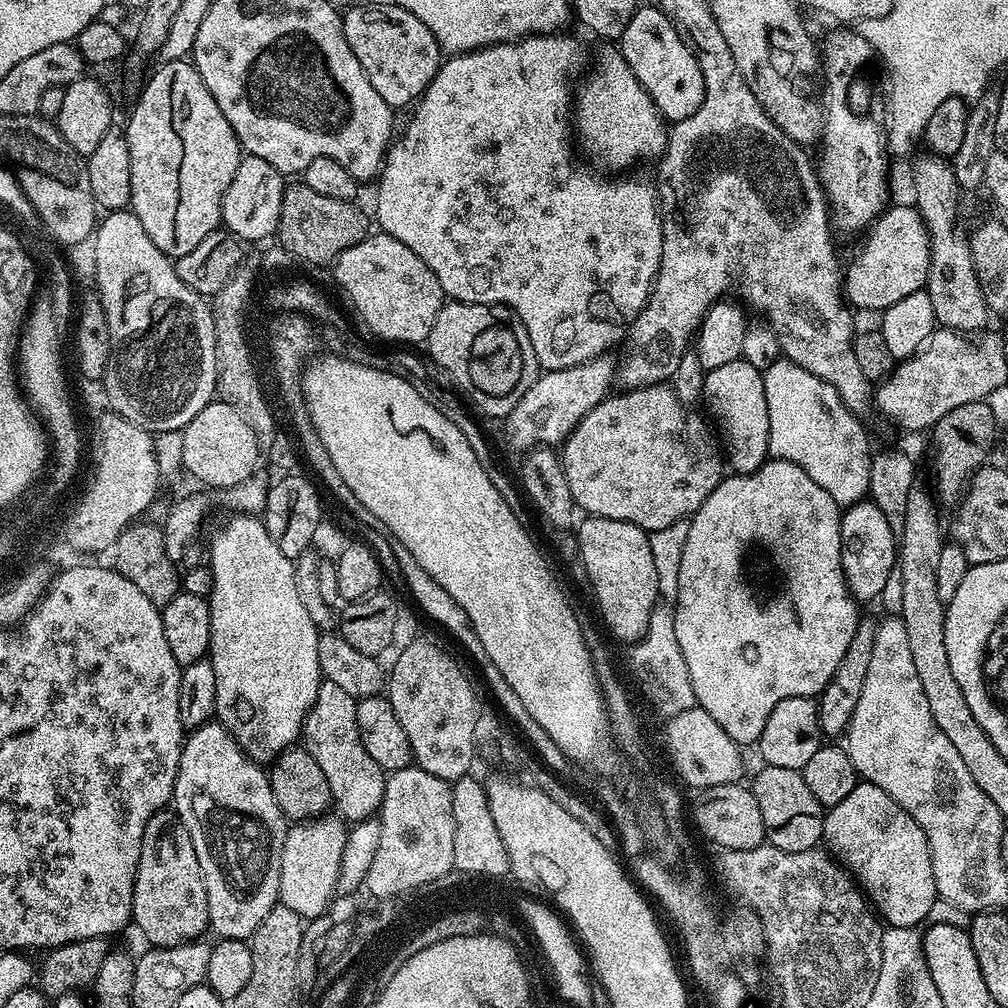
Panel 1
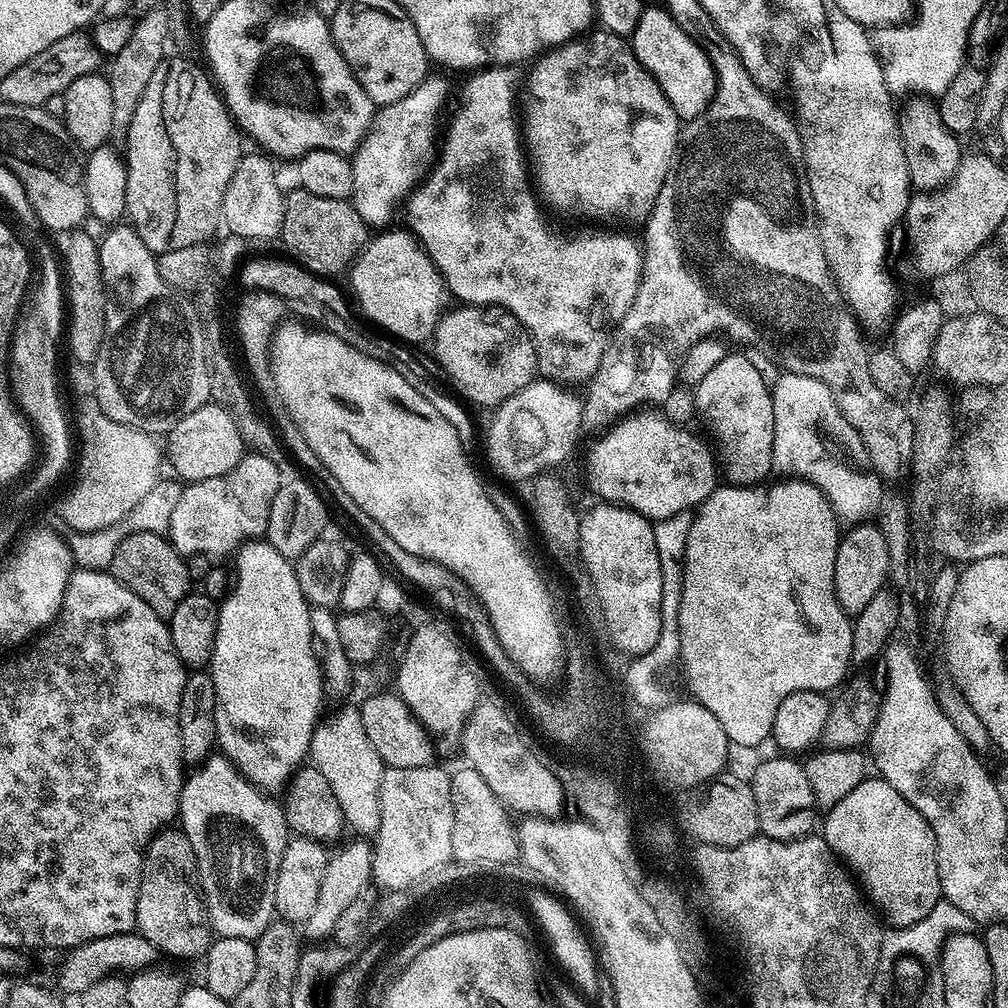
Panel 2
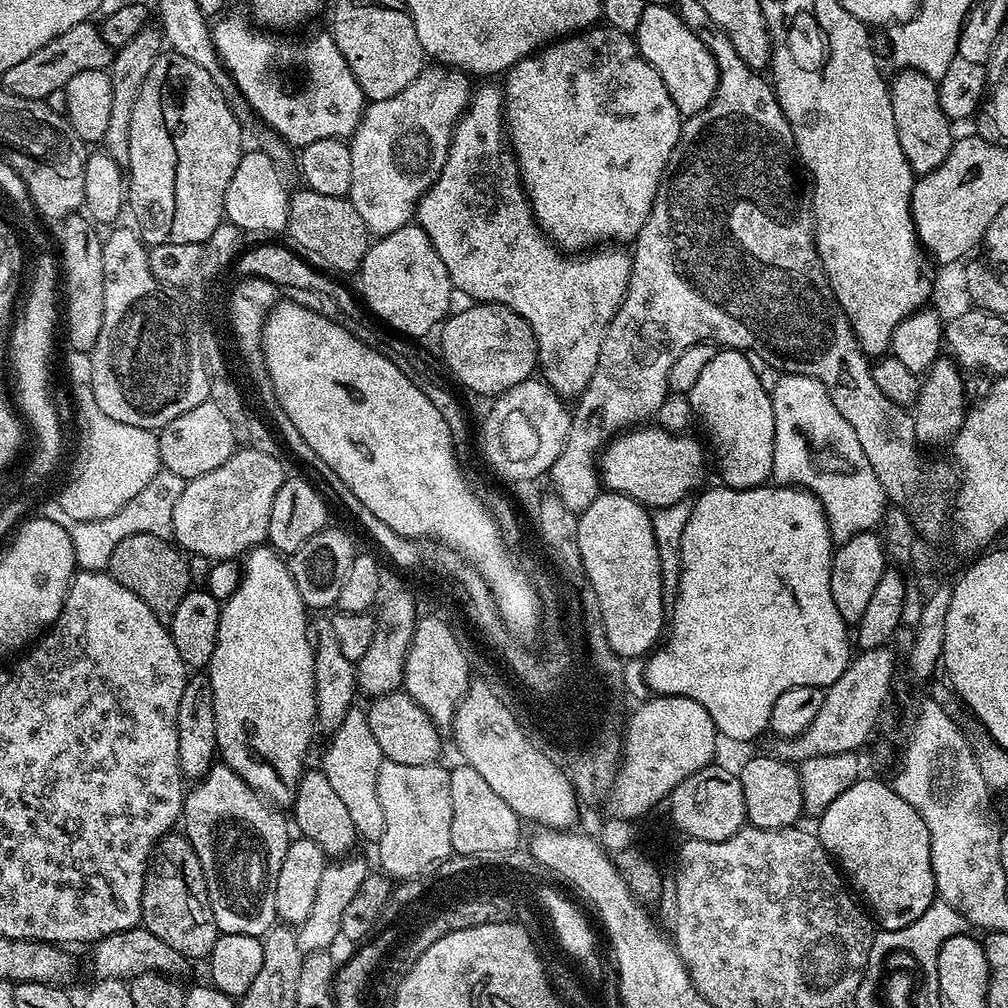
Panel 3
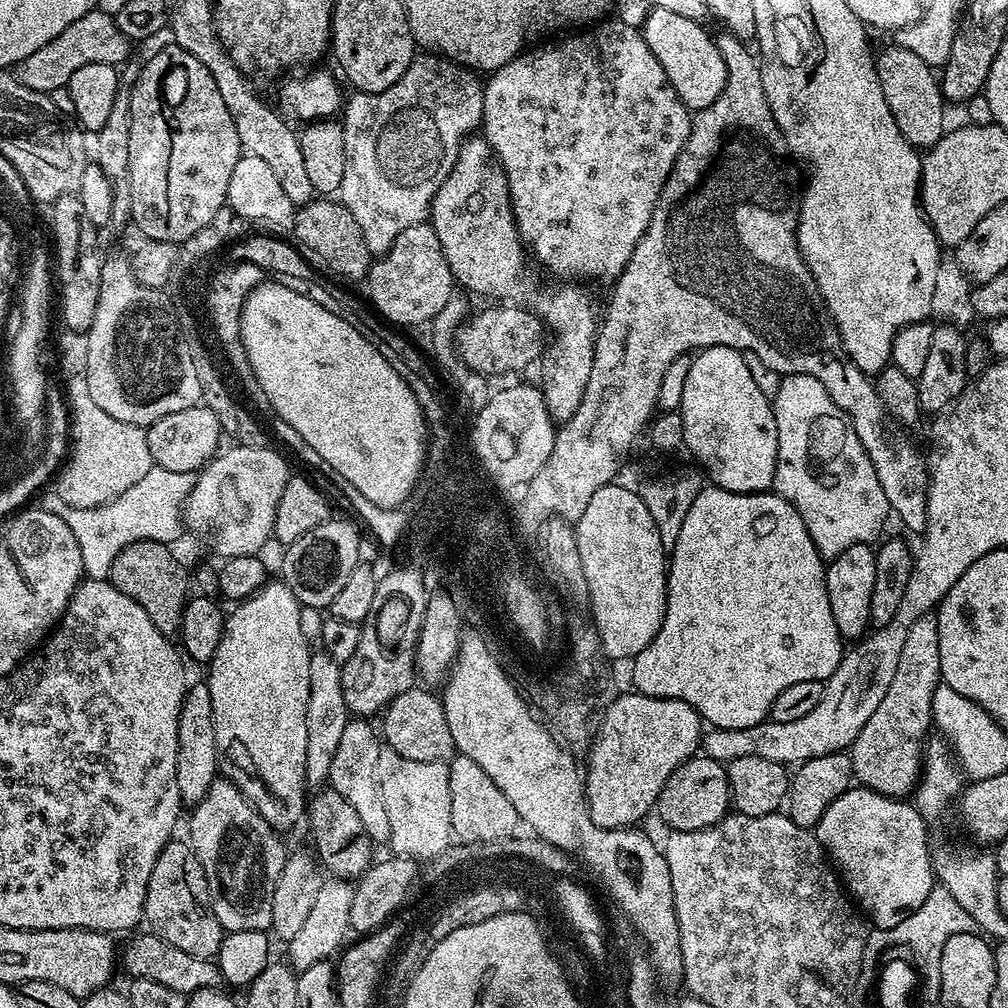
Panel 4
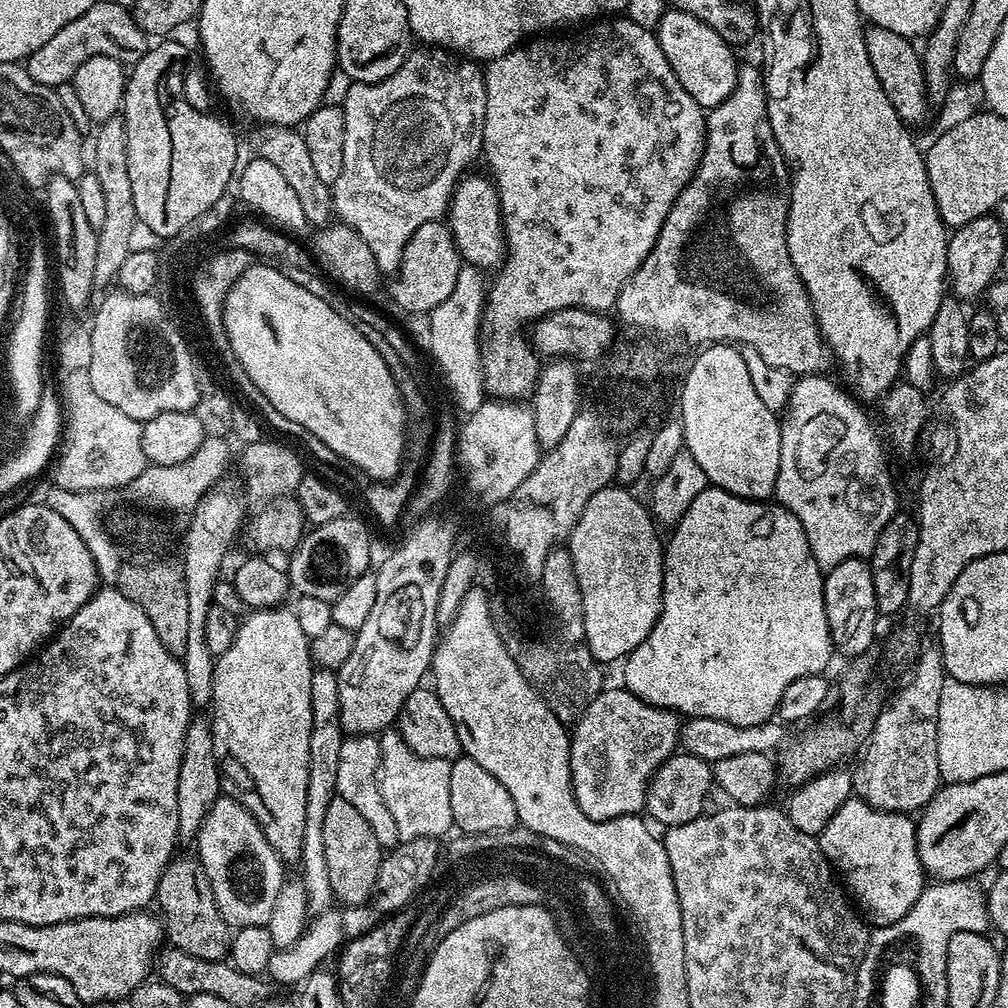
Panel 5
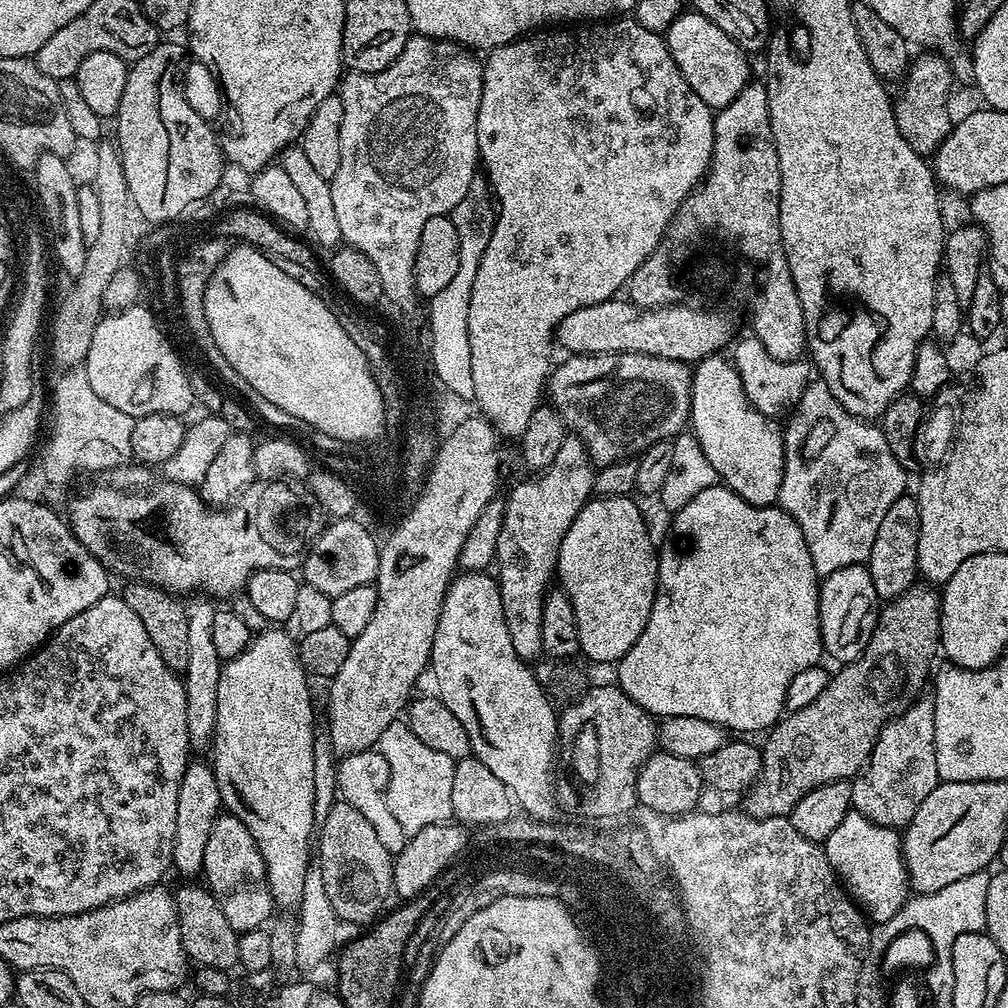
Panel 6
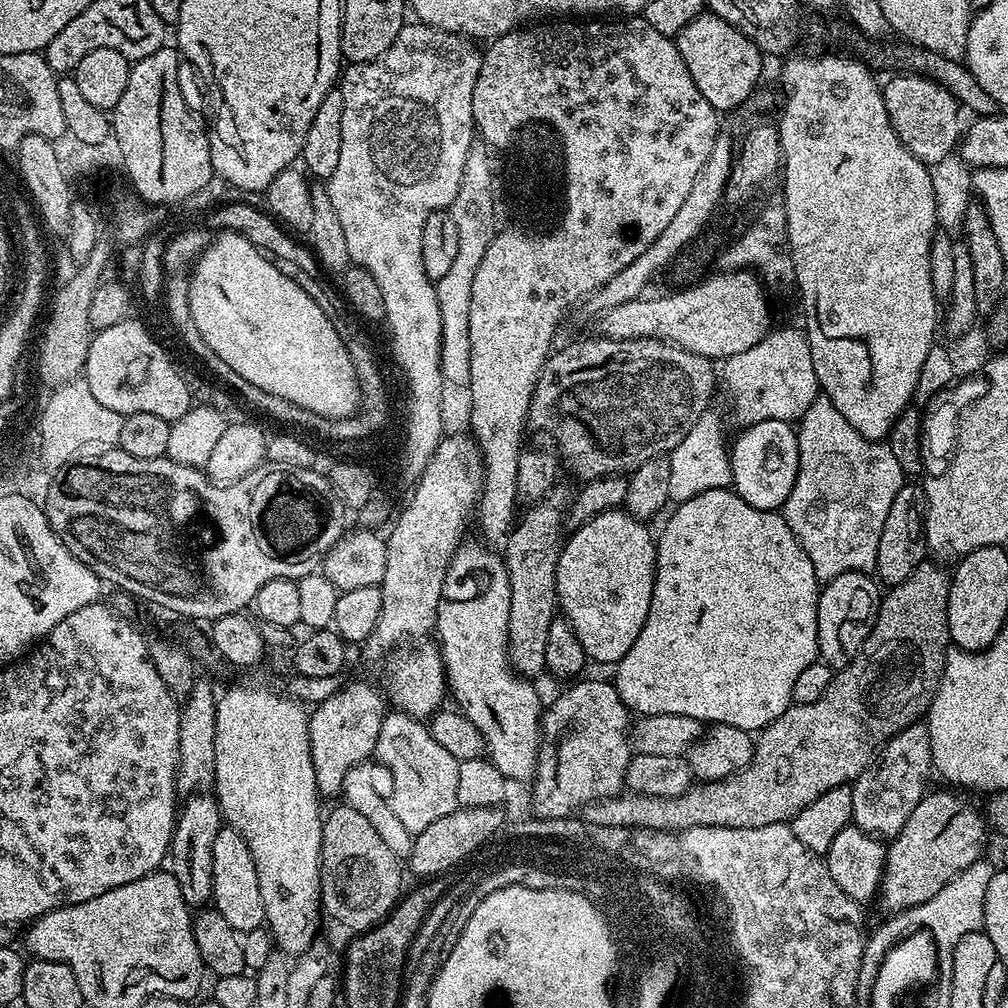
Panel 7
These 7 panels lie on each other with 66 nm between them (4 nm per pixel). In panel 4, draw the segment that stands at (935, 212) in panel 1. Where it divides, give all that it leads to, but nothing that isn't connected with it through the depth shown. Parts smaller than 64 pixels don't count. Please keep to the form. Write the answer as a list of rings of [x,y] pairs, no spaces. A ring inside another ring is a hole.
[[[891,46],[884,53],[875,57],[878,82],[882,86],[882,95],[886,98],[886,106],[890,106],[890,114],[894,114],[894,122],[898,122],[898,130],[913,148],[927,150],[939,142],[944,136],[942,114],[946,101],[940,91],[937,73],[933,65],[922,62],[918,54],[899,46]]]

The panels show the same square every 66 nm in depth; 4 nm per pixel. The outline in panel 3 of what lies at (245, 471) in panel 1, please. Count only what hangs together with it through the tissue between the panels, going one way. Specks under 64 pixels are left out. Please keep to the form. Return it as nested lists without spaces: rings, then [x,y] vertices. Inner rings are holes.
[[[211,402],[194,406],[194,410],[186,410],[186,414],[178,414],[178,418],[159,429],[156,441],[162,468],[180,475],[185,481],[198,479],[200,475],[222,466],[238,448],[229,419]]]

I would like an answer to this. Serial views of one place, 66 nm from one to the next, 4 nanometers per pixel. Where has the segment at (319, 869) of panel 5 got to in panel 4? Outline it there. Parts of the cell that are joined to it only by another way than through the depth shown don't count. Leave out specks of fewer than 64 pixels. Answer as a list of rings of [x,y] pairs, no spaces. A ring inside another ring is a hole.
[[[323,650],[312,652],[310,658],[310,698],[306,702],[306,780],[313,788],[323,787],[330,772],[342,734],[346,731],[350,713],[346,694],[342,690],[342,666]]]

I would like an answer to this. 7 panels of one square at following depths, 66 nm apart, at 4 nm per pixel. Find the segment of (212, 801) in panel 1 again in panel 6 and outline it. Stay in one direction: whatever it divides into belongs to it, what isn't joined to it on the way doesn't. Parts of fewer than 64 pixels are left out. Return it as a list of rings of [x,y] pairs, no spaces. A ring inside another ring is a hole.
[[[221,814],[216,817],[214,830],[210,830],[210,838],[206,841],[202,876],[203,879],[208,879],[208,891],[216,899],[222,914],[226,914],[226,922],[230,922],[236,933],[263,928],[273,919],[274,901],[266,878],[266,862],[250,830],[237,816]]]

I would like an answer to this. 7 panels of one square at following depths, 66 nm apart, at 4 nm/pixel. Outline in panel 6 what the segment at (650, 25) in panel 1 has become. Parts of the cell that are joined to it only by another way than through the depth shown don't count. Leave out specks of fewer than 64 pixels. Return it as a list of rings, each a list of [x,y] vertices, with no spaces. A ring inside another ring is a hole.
[[[685,10],[668,27],[666,33],[668,49],[690,90],[702,98],[709,108],[719,110],[725,108],[750,82],[748,76],[748,60],[744,49],[740,48],[730,34],[718,30],[710,18],[706,18],[695,10]]]

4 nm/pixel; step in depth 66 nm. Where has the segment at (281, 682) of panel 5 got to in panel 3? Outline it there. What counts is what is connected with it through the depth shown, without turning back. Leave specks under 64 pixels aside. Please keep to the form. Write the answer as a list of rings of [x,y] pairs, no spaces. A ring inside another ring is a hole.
[[[259,546],[249,551],[242,560],[242,576],[238,590],[223,601],[218,646],[214,646],[214,658],[210,658],[206,669],[210,690],[214,690],[216,747],[219,759],[260,793],[269,805],[288,810],[296,801],[296,787],[306,771],[304,759],[316,728],[316,654],[307,641],[309,613],[298,594],[298,586],[294,586],[287,563],[271,547]]]

